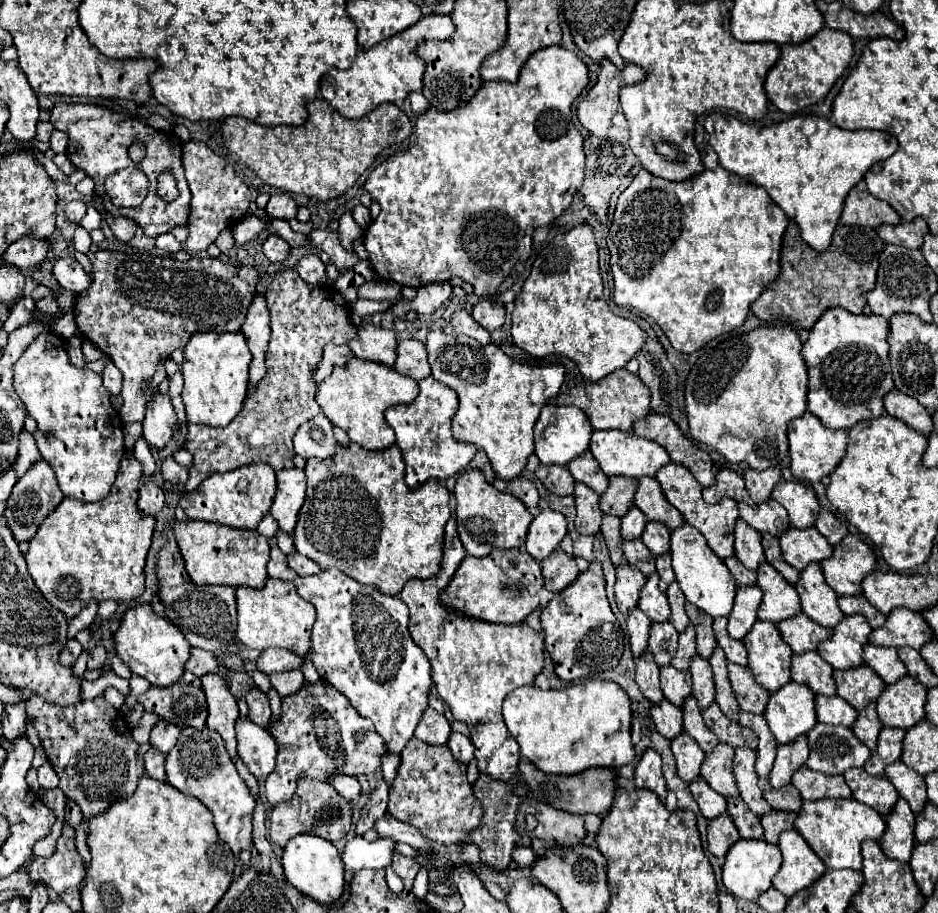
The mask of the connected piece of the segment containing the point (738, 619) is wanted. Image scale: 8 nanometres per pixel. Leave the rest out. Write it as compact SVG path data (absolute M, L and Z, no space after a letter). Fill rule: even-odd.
M756 584L738 586L736 598L734 598L734 608L728 616L728 634L732 638L742 640L750 632L750 628L758 620L756 610L760 606L760 600L762 600L762 590Z

